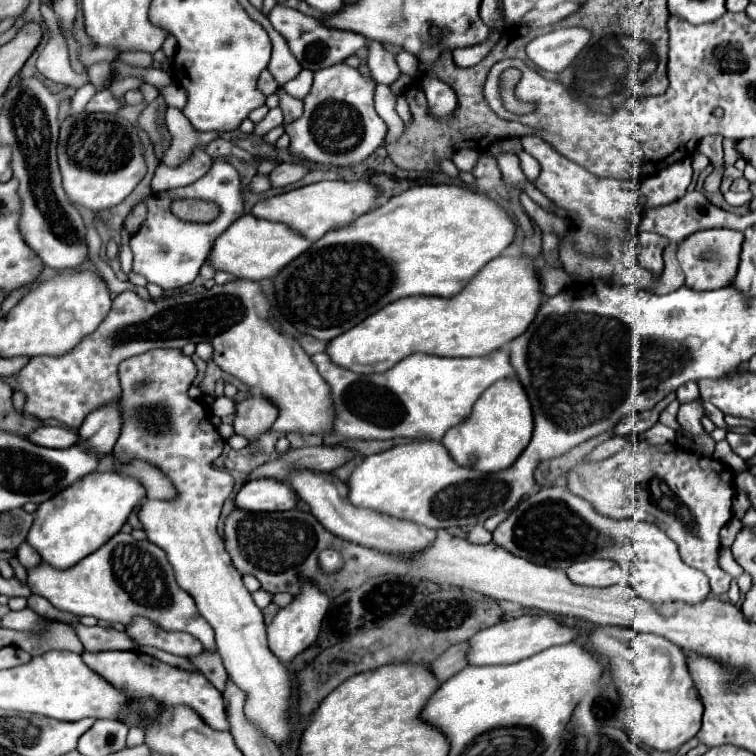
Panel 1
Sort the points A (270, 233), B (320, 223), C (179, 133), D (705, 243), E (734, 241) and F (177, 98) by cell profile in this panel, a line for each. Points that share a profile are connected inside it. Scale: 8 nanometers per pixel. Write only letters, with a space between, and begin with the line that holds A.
A
B
C
D E
F

